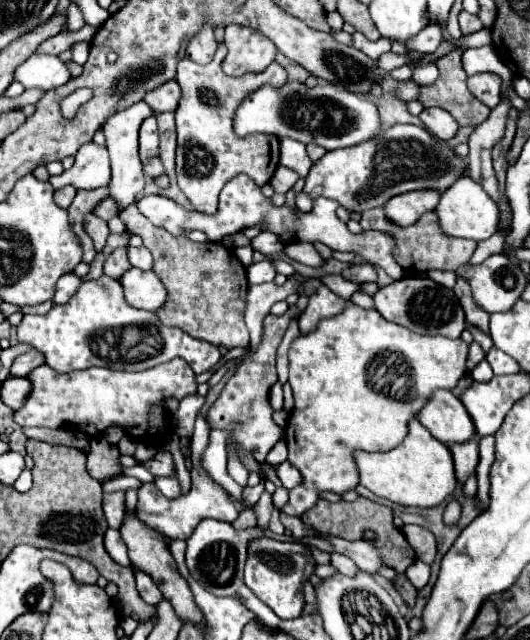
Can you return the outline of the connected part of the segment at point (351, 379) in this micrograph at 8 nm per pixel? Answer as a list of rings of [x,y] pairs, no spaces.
[[[347,303],[345,311],[335,315],[335,317],[329,317],[329,319],[323,319],[319,323],[319,327],[307,335],[299,335],[291,349],[289,349],[289,383],[293,387],[293,397],[295,397],[295,409],[293,409],[293,417],[289,417],[289,425],[287,425],[287,447],[289,447],[289,463],[293,467],[299,469],[303,481],[293,487],[289,491],[289,505],[285,507],[283,513],[289,513],[289,515],[297,515],[301,517],[305,511],[309,511],[319,499],[321,499],[321,493],[323,491],[331,491],[331,493],[337,493],[337,495],[343,495],[351,489],[355,489],[359,485],[359,469],[357,469],[357,463],[355,463],[355,451],[367,451],[367,453],[373,453],[373,451],[391,451],[395,449],[397,445],[403,443],[403,439],[407,437],[407,429],[409,429],[409,421],[425,407],[425,403],[431,399],[431,395],[437,391],[437,389],[447,389],[447,391],[453,391],[455,385],[459,383],[459,379],[467,373],[467,353],[469,353],[469,345],[461,339],[447,339],[447,337],[431,337],[431,335],[419,335],[419,333],[413,333],[413,331],[407,331],[405,327],[401,325],[395,325],[395,323],[389,323],[387,319],[383,319],[377,311],[373,309],[363,309],[359,305],[353,305],[353,303]]]

